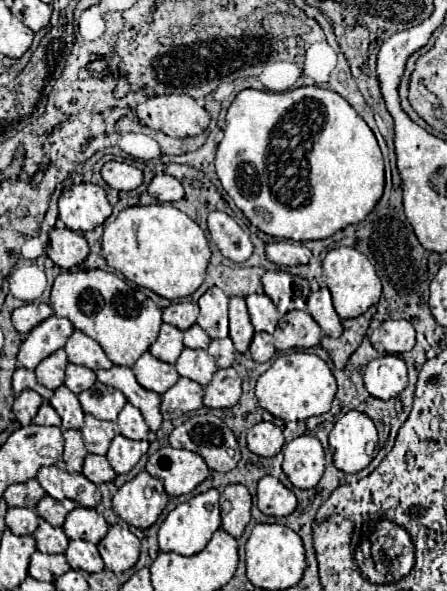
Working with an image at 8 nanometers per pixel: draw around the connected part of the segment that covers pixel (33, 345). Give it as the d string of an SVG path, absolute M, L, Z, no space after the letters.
M50 316L48 320L40 322L32 332L28 332L26 340L20 346L20 352L18 352L20 366L34 370L46 356L60 350L72 332L74 332L74 326L68 318Z

